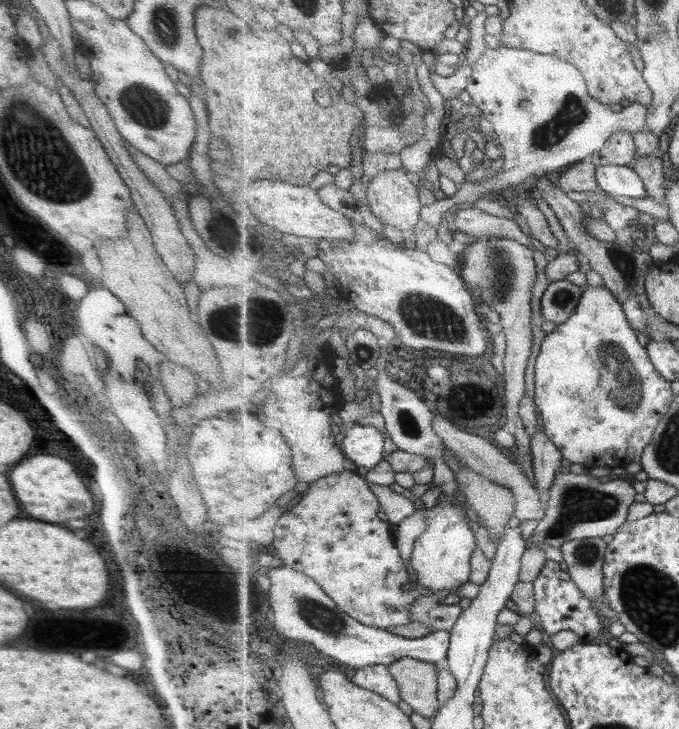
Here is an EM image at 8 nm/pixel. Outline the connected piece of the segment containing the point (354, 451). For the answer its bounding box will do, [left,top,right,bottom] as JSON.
[342,425,385,470]

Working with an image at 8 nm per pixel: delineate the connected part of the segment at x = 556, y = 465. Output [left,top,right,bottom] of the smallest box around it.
[530,430,564,492]

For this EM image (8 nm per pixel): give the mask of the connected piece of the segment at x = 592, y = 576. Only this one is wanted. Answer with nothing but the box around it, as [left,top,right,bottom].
[562,538,608,603]

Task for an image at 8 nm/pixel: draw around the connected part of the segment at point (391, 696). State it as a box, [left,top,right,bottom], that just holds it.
[351,665,403,704]

